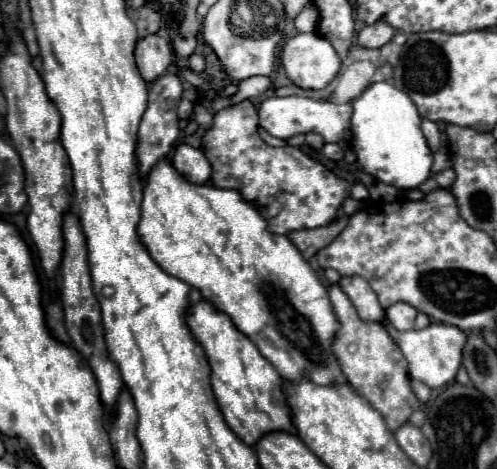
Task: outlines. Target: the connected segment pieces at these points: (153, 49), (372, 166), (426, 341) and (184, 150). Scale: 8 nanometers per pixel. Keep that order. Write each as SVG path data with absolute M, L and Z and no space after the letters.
M148 35L136 45L136 65L146 83L156 81L172 63L172 43L160 35Z
M380 81L370 85L358 99L352 101L352 149L358 155L358 165L382 183L398 189L414 189L430 177L432 151L420 129L420 115L410 97L394 85Z
M430 323L426 329L420 329L420 331L412 329L412 331L404 331L404 333L394 333L394 337L400 345L400 351L408 359L412 379L428 385L430 389L444 387L444 385L454 381L456 371L458 371L460 361L462 361L462 347L466 343L464 331L456 329L454 325Z
M186 143L178 145L174 149L174 155L172 155L172 165L190 183L204 185L210 179L210 163L208 163L208 159L204 157L202 149L196 149L192 145L186 145Z

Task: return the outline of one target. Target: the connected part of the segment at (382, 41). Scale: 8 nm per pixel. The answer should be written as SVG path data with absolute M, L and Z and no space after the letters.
M378 21L374 25L366 25L360 33L358 33L358 45L362 47L382 47L386 45L390 39L394 37L394 29L392 25Z

